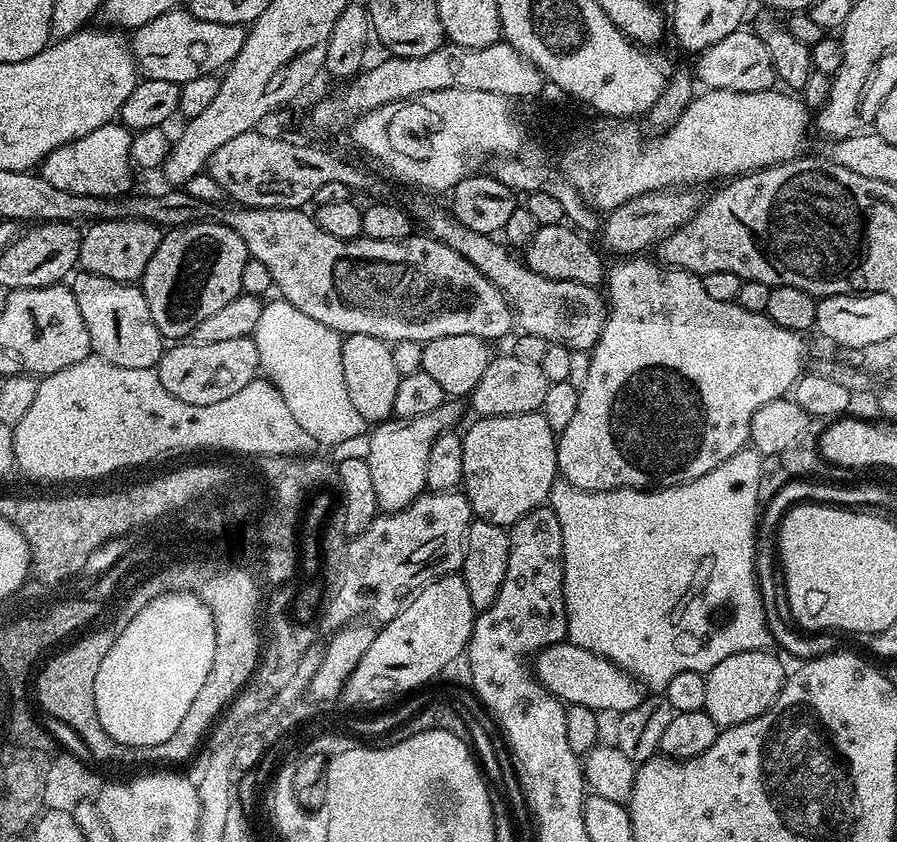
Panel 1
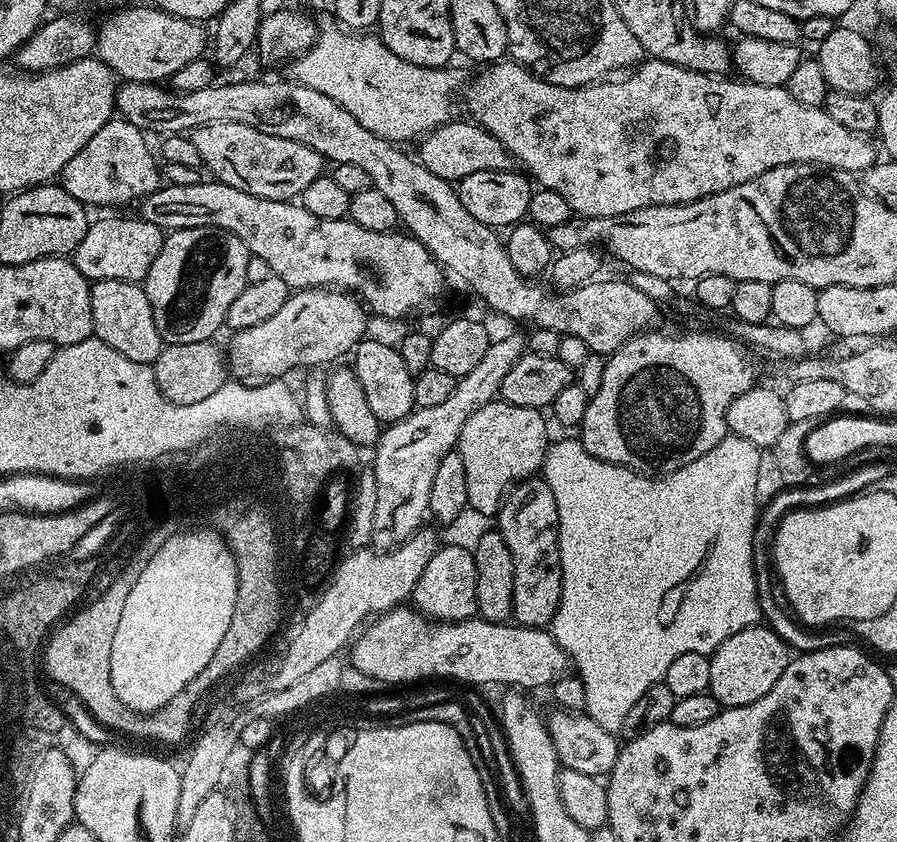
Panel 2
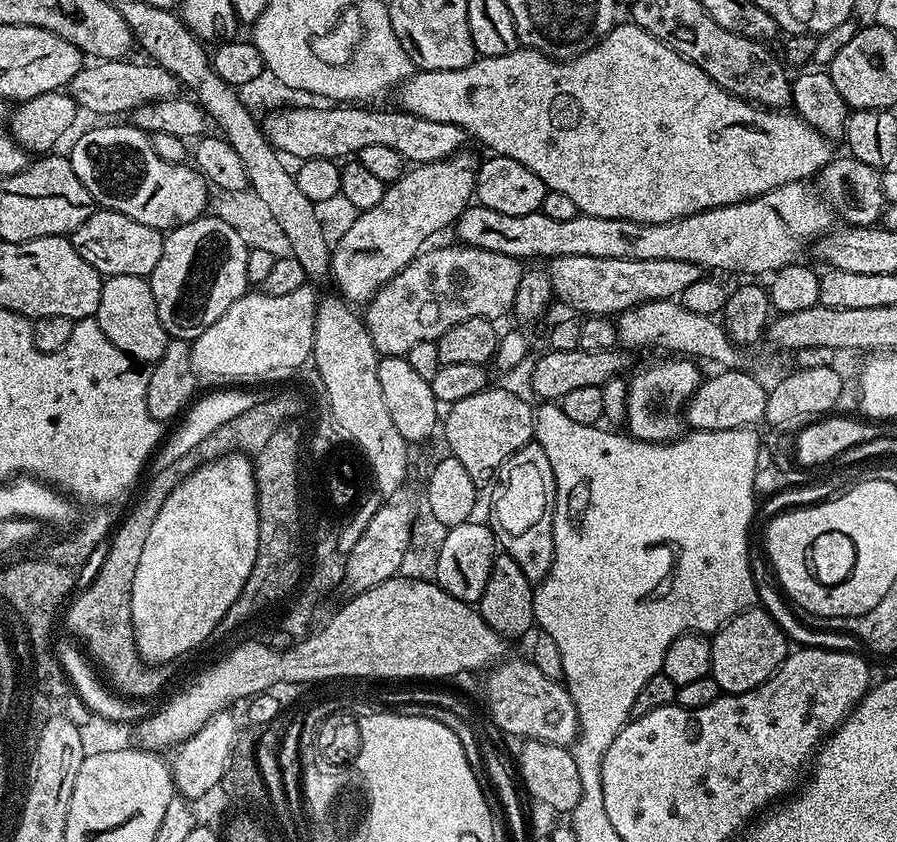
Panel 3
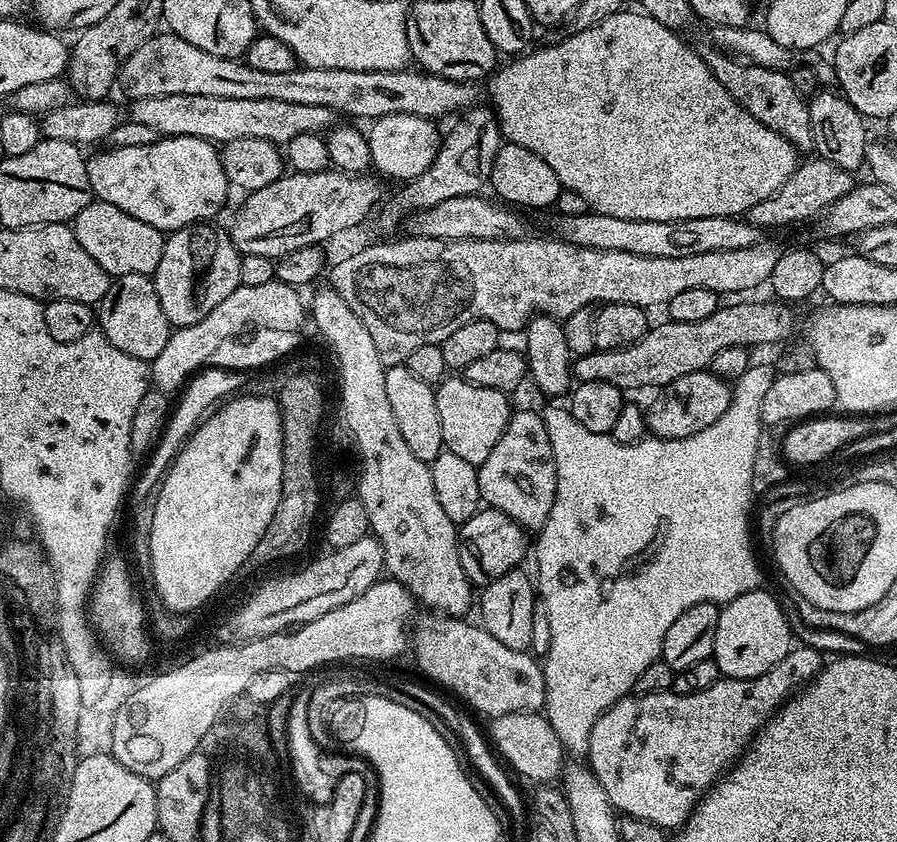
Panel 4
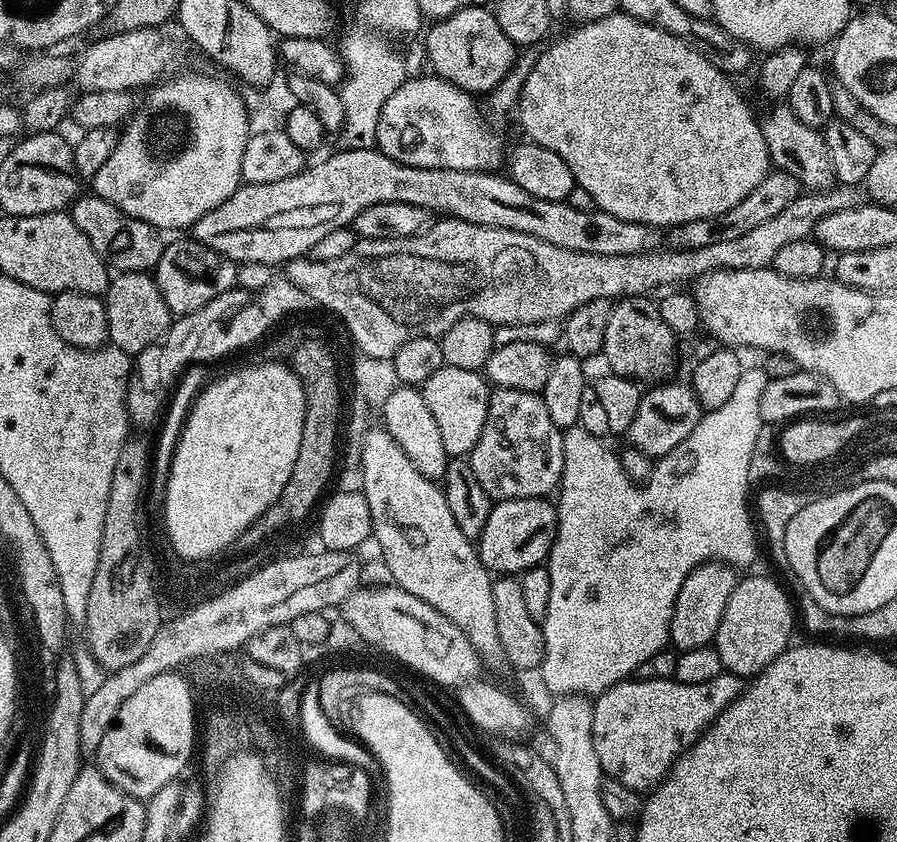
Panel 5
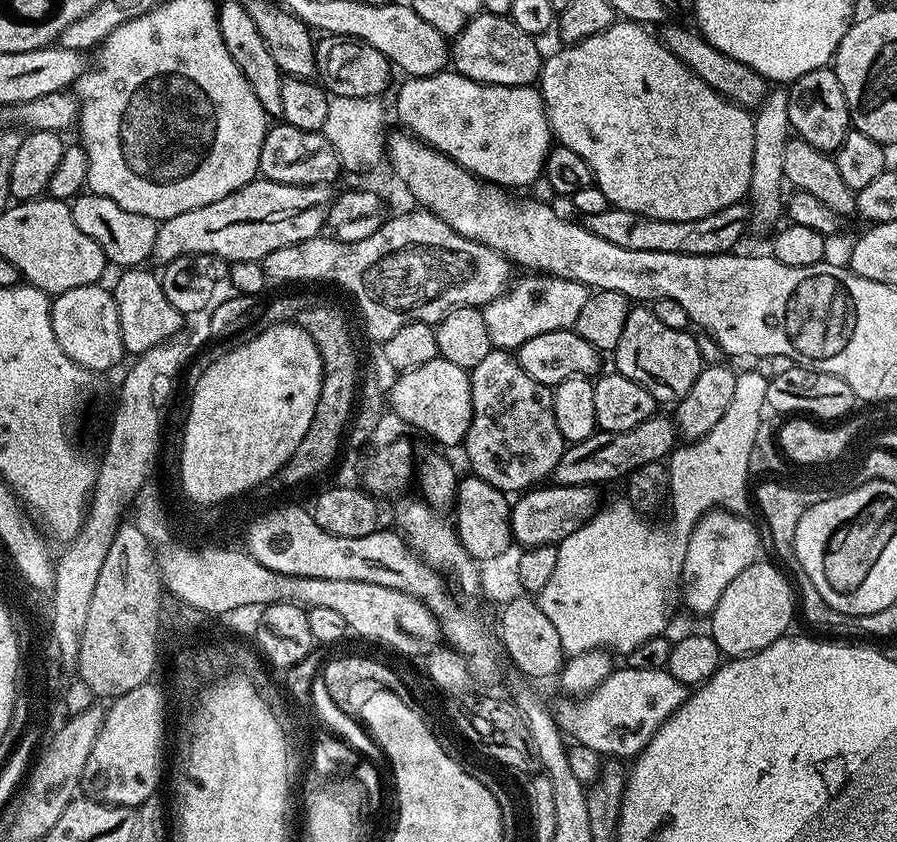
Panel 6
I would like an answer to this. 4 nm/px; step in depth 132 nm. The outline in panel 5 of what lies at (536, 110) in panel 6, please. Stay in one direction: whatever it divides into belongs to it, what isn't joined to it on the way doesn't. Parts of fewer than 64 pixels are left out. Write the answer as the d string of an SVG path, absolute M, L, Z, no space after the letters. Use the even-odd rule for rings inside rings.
M427 74L404 80L378 114L375 147L400 164L419 168L449 168L491 172L506 156L500 136L492 132L485 113L475 104L473 93L464 92L441 76Z

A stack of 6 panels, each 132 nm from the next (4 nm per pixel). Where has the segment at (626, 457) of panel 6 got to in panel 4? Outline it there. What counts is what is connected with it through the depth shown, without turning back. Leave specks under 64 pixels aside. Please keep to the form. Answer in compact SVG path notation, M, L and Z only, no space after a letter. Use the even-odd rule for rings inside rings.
M710 370L686 374L665 388L659 389L652 400L652 405L647 405L648 431L651 435L662 440L677 440L690 438L690 434L698 434L698 430L706 430L706 426L714 426L732 401L732 388L729 381L721 376L715 376Z

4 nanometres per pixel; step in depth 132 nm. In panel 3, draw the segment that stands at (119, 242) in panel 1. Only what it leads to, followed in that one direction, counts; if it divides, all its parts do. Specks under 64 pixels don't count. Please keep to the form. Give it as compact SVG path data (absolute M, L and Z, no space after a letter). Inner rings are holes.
M112 208L93 210L90 218L86 218L70 237L74 250L78 250L78 254L104 278L122 274L151 277L154 266L158 266L158 258L162 258L164 238L161 229L142 226L142 222L134 222L134 218L126 218L126 214Z

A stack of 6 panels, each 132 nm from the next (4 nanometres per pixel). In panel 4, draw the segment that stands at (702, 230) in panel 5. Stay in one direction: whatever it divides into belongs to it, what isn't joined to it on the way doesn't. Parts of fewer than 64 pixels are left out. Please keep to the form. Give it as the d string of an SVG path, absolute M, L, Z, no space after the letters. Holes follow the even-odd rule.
M808 159L812 160L806 161L805 164L803 161L796 167L794 174L790 174L790 178L786 178L786 182L782 182L782 186L778 186L778 190L770 194L770 198L758 202L758 206L747 212L748 223L758 229L767 230L767 228L788 228L791 224L802 223L803 220L815 221L823 217L824 211L834 206L838 198L845 196L854 187L853 173L834 166L828 160Z

